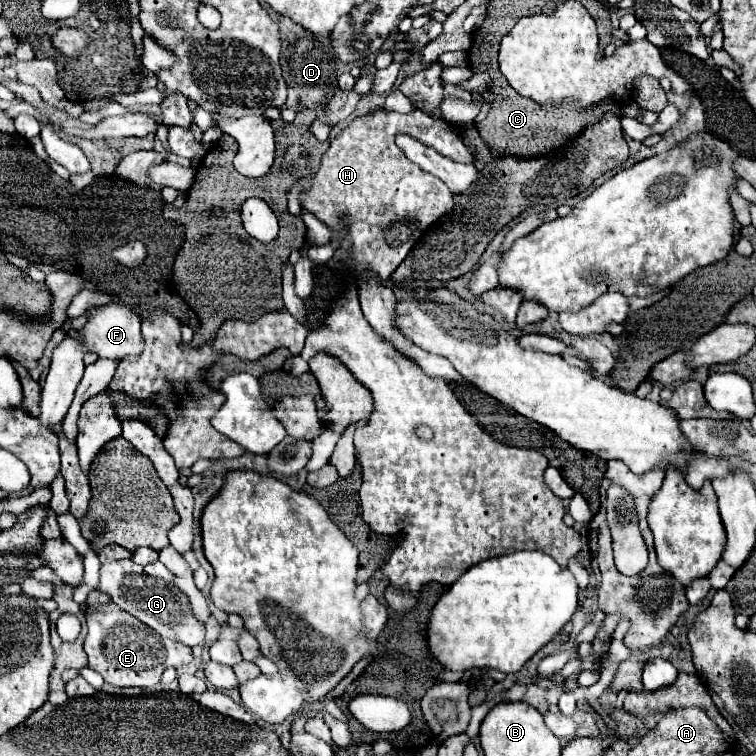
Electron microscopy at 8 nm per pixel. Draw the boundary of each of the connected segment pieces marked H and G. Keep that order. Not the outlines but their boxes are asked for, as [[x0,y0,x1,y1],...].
[[301,109,473,281],[99,559,205,647]]

